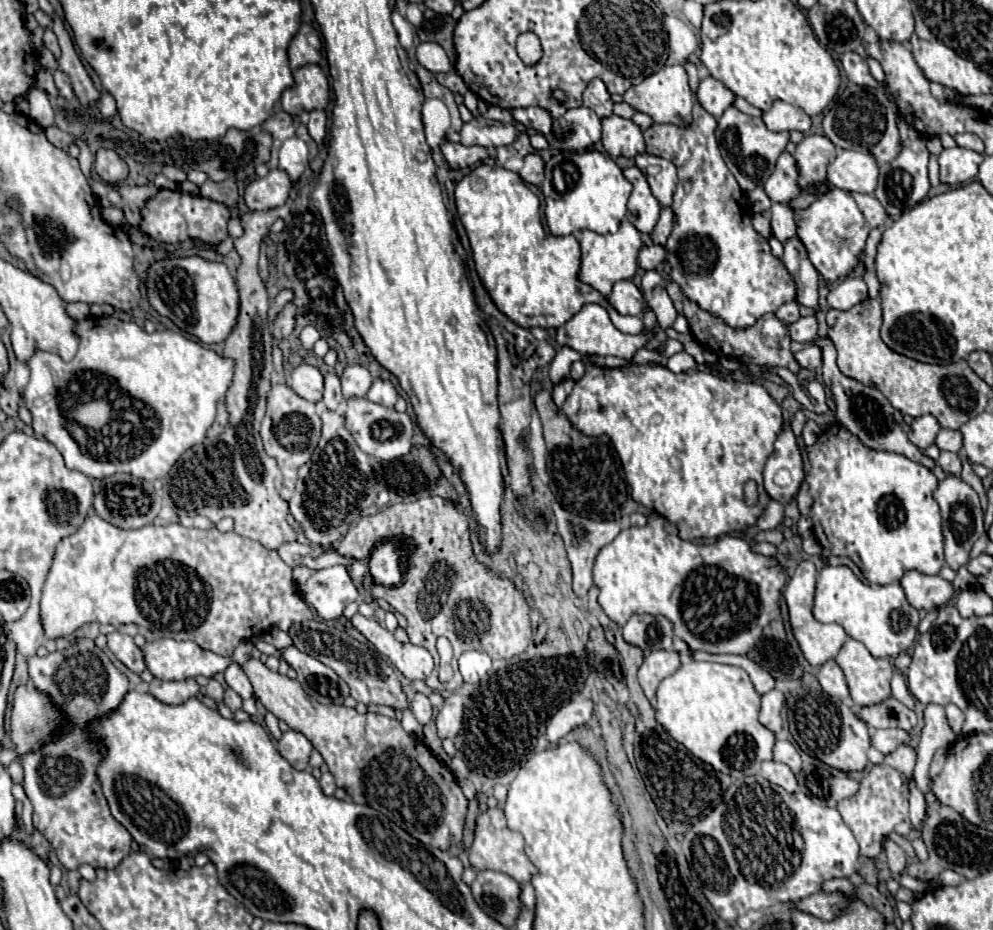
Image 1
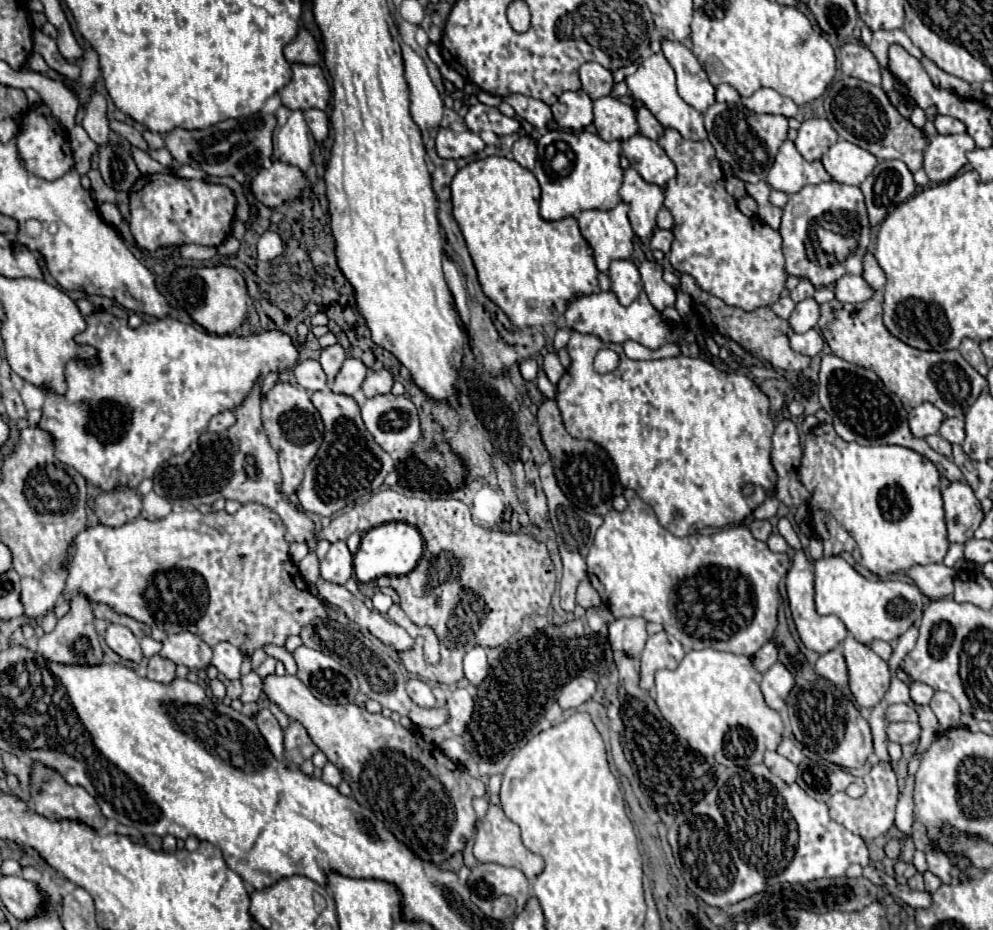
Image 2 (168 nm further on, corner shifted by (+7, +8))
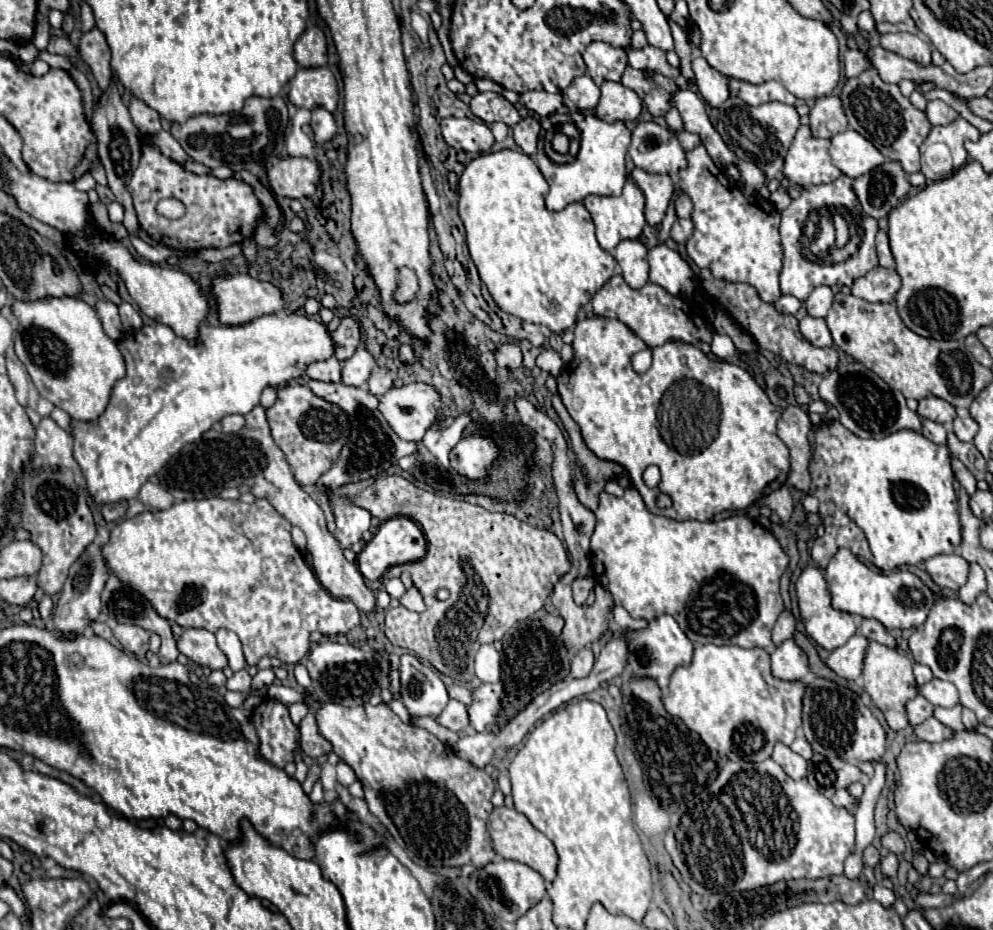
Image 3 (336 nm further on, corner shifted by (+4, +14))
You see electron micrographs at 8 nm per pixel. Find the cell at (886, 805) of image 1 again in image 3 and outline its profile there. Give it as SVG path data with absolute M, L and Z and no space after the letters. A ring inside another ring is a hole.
M838 790L838 792L832 796L832 802L834 802L836 806L848 806L852 812L856 810L856 804L858 804L846 790Z

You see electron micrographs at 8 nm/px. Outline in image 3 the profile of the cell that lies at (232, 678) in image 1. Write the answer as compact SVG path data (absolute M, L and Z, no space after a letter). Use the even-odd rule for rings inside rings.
M218 630L216 640L218 640L218 648L228 656L228 664L230 664L232 672L242 670L246 666L246 660L242 654L242 646L240 646L238 636L230 630Z

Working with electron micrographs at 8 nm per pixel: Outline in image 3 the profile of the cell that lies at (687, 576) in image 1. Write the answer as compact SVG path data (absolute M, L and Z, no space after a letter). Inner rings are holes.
M628 488L622 498L616 498L616 496L610 496L610 494L602 492L600 506L598 506L598 510L594 514L596 514L596 528L594 528L594 534L590 538L590 556L592 556L594 574L596 574L598 580L600 580L600 576L604 576L606 588L614 596L614 604L624 606L632 618L636 618L636 620L638 618L652 620L654 616L670 614L670 616L674 616L678 620L680 628L688 634L688 638L694 644L718 644L718 646L738 644L742 648L756 648L758 646L758 648L764 648L764 650L774 648L774 644L772 644L772 628L774 628L776 618L784 610L782 596L780 596L780 604L778 604L778 594L780 594L778 582L780 582L780 576L784 574L784 570L788 568L788 556L780 548L780 544L772 536L772 532L768 532L766 528L762 528L758 522L748 518L748 516L730 516L730 518L724 518L724 520L718 520L718 522L714 522L714 520L710 520L710 522L696 522L696 520L678 522L678 520L672 520L672 518L666 518L666 516L656 516L656 514L650 514L646 510L646 506L642 502L642 496L638 494L636 488Z

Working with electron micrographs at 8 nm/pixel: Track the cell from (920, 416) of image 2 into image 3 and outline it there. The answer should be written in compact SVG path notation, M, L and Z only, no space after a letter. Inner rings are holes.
M928 396L928 398L920 400L918 416L934 420L938 424L946 424L946 422L950 424L956 418L956 408L938 396Z

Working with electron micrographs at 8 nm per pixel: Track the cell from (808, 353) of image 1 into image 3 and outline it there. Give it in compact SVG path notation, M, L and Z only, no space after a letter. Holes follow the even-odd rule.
M806 316L800 320L800 332L804 334L804 338L814 344L814 346L832 346L834 340L832 340L832 334L828 330L828 324L824 318L812 318L812 316Z

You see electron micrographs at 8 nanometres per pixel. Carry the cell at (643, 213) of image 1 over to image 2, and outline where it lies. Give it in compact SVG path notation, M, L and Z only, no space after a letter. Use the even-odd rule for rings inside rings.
M631 166L625 170L625 180L619 196L629 204L629 222L639 238L649 238L655 230L655 216L663 206L663 190L645 182Z

